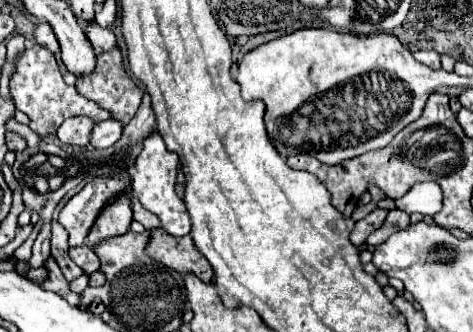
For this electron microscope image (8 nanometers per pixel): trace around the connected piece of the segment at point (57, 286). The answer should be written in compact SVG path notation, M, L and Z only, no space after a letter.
M49 258L45 266L47 266L47 270L49 270L49 278L47 278L41 286L43 286L45 290L57 292L57 294L59 294L61 298L65 298L69 304L77 306L77 304L81 302L81 294L77 294L77 292L73 292L73 290L69 288L69 282L63 278L63 274L61 274L59 266L55 264L55 260Z

